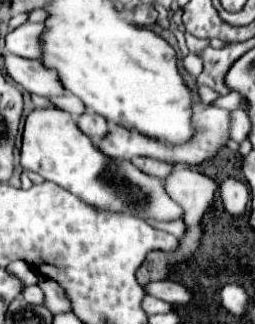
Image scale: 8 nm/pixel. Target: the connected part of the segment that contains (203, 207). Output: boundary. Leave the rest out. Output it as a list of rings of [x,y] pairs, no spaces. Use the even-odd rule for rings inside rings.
[[[176,167],[164,186],[180,205],[184,205],[186,225],[202,229],[202,217],[216,205],[218,183],[196,169]]]

